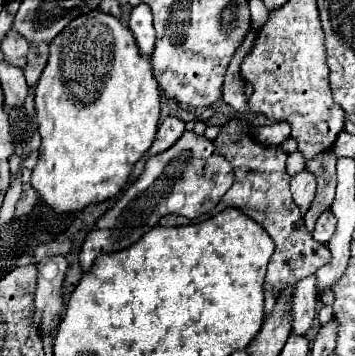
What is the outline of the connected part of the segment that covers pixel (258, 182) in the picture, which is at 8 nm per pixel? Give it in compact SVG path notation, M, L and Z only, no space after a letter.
M233 117L229 123L225 123L221 127L217 139L213 141L217 151L233 165L233 171L235 171L235 181L233 181L231 189L223 195L219 205L215 209L211 209L209 213L199 215L197 219L187 219L181 215L165 215L163 219L159 219L159 225L175 227L175 225L199 223L227 207L235 207L235 209L243 211L245 215L255 219L269 233L269 237L275 243L275 253L269 261L265 283L271 283L275 287L275 295L279 295L279 289L287 287L287 285L295 285L297 281L313 275L319 267L323 267L331 259L331 253L327 251L325 245L315 243L315 239L309 235L309 231L305 229L305 223L299 215L299 207L295 207L295 203L291 199L291 191L289 191L291 177L285 171L287 151L283 151L281 147L275 147L275 145L259 143L255 137L251 137L251 131L255 131L251 123L247 123L241 117Z

